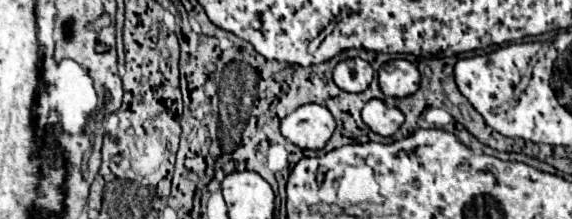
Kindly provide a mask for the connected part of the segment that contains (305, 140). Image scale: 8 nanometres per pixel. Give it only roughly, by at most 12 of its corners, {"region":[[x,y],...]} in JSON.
{"region":[[305,104],[281,120],[281,134],[301,150],[323,150],[333,116]]}

